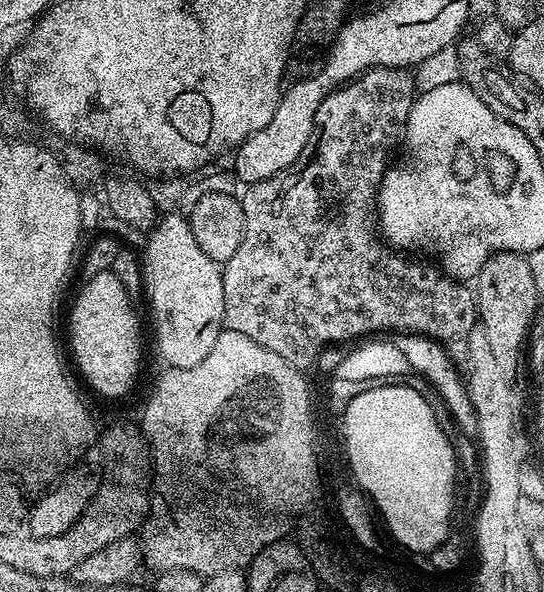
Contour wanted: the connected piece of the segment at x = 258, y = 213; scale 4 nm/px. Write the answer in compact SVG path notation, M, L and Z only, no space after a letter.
M369 69L366 73L360 73L354 81L349 81L345 85L340 85L338 89L334 89L333 92L327 96L321 103L321 107L317 107L317 115L315 116L315 122L313 123L313 131L309 135L309 143L305 143L305 151L301 151L301 155L297 159L297 163L290 165L285 171L281 171L277 175L273 175L269 179L259 181L256 185L250 186L246 190L247 194L242 194L241 200L243 202L243 210L245 211L245 231L243 232L243 238L241 239L241 247L237 247L237 251L233 251L233 255L222 266L223 271L223 287L224 287L224 317L223 324L226 328L237 331L241 335L249 335L249 339L253 339L257 343L261 343L265 347L269 347L269 351L273 351L277 355L281 355L281 359L285 359L290 363L293 368L300 371L307 371L307 368L314 363L319 357L319 352L322 351L326 345L331 345L334 341L351 341L356 339L366 338L368 335L387 335L392 329L392 334L422 334L424 337L429 337L436 341L441 348L448 353L452 360L456 363L466 363L469 359L469 351L471 350L471 332L477 327L477 297L474 292L471 293L467 290L468 286L464 282L456 281L453 277L448 277L442 269L436 267L434 264L419 266L417 262L410 261L410 256L404 255L402 252L396 251L392 246L388 245L383 240L382 236L377 232L377 217L373 212L373 206L377 201L377 194L379 192L379 184L383 182L383 175L389 168L389 160L387 161L387 152L390 151L394 145L400 144L401 138L407 128L407 120L409 119L409 111L411 105L414 103L417 96L417 88L415 85L414 76L410 72L402 69Z

